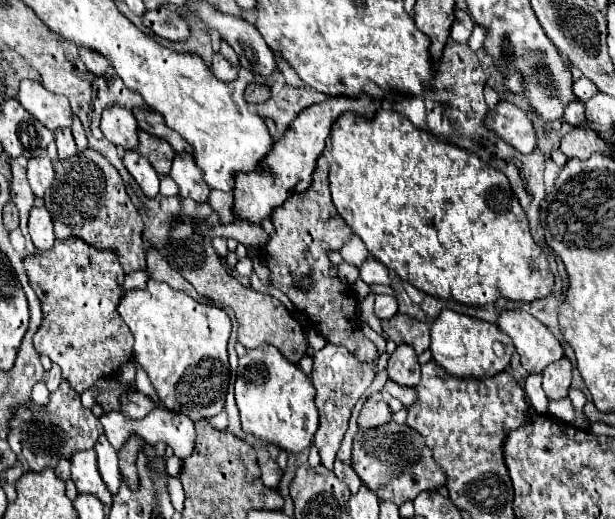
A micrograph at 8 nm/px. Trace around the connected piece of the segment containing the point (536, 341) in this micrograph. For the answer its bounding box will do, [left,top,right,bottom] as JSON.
[498,311,564,375]

